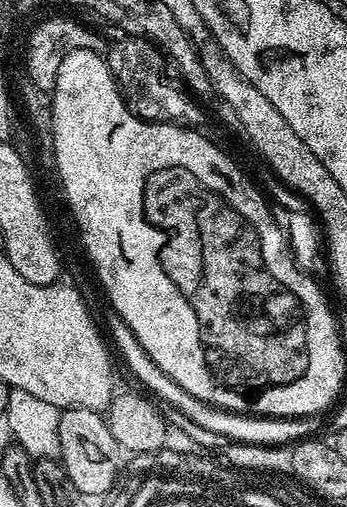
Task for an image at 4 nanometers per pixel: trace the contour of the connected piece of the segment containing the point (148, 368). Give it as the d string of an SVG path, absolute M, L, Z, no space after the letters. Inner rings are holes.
M110 309L109 317L111 318L111 335L115 338L115 343L119 346L119 351L123 354L123 359L127 362L127 367L152 391L152 396L158 397L165 402L171 402L173 406L187 414L197 425L204 426L205 429L211 429L214 433L223 434L229 441L233 435L243 435L243 444L250 444L253 439L275 439L275 435L291 435L292 424L276 423L270 418L252 415L250 411L243 411L239 407L227 407L227 403L215 403L215 399L206 399L191 387L183 387L151 351L147 351L147 343L139 339L139 331L127 323L127 315L123 311ZM155 394L155 395L154 395ZM275 423L275 424L273 424Z

